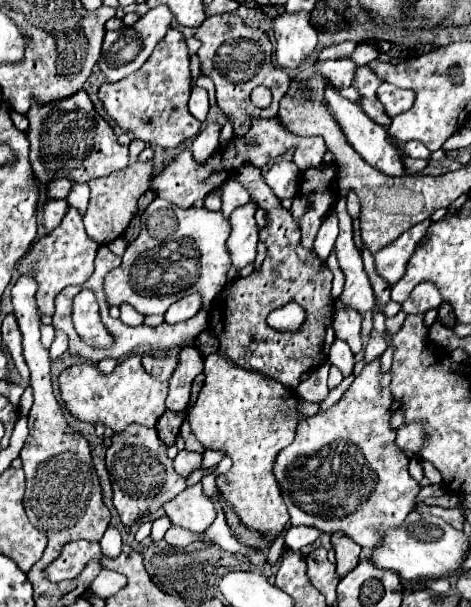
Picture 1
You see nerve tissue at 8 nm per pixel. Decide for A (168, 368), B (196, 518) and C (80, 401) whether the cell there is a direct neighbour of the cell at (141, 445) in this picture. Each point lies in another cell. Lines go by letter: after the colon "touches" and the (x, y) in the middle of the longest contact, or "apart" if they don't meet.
A: apart
B: touches (174, 496)
C: touches (136, 423)

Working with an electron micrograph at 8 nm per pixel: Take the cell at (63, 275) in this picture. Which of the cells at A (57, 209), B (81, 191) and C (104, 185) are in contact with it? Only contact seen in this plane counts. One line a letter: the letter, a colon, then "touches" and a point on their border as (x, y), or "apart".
A: touches (59, 223)
B: touches (76, 210)
C: touches (87, 233)

